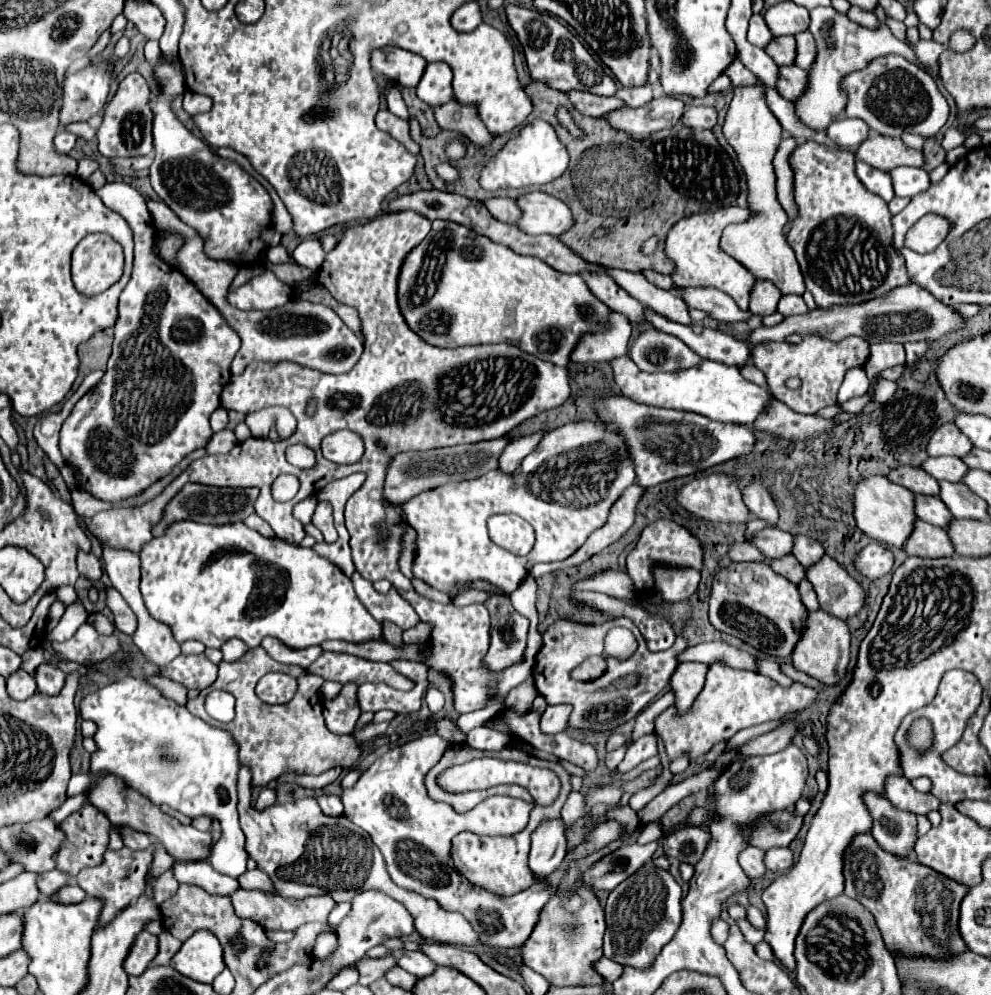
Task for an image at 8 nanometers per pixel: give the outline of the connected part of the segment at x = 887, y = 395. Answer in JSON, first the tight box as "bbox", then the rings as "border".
{"bbox":[871,379,897,403],"border":[[[877,379],[871,383],[871,401],[873,403],[885,403],[893,397],[897,385],[895,381],[885,381],[885,379]]]}

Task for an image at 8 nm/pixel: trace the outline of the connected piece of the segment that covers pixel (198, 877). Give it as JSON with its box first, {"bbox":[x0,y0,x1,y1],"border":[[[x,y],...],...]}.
{"bbox":[171,863,239,895],"border":[[[175,863],[171,871],[179,883],[191,883],[209,893],[231,895],[235,889],[239,889],[237,879],[217,873],[209,863]]]}

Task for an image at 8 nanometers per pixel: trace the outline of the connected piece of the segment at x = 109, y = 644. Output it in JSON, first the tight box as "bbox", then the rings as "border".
{"bbox":[53,623,119,665],"border":[[[83,623],[71,639],[67,639],[63,643],[53,643],[53,651],[55,651],[57,661],[93,665],[93,663],[103,661],[105,657],[111,657],[113,653],[117,653],[119,643],[113,635],[101,637],[93,629],[93,625]]]}

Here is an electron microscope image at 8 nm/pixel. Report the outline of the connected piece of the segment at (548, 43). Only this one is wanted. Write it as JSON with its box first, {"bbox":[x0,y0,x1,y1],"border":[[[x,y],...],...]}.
{"bbox":[505,5,617,97],"border":[[[507,5],[505,15],[511,29],[517,35],[517,41],[525,51],[527,67],[533,79],[543,81],[545,85],[557,91],[579,89],[579,91],[589,91],[605,97],[615,95],[617,83],[609,75],[605,75],[603,67],[593,59],[593,55],[583,47],[583,43],[555,17],[551,17],[549,13],[541,13],[537,9],[525,9],[517,5]]]}

